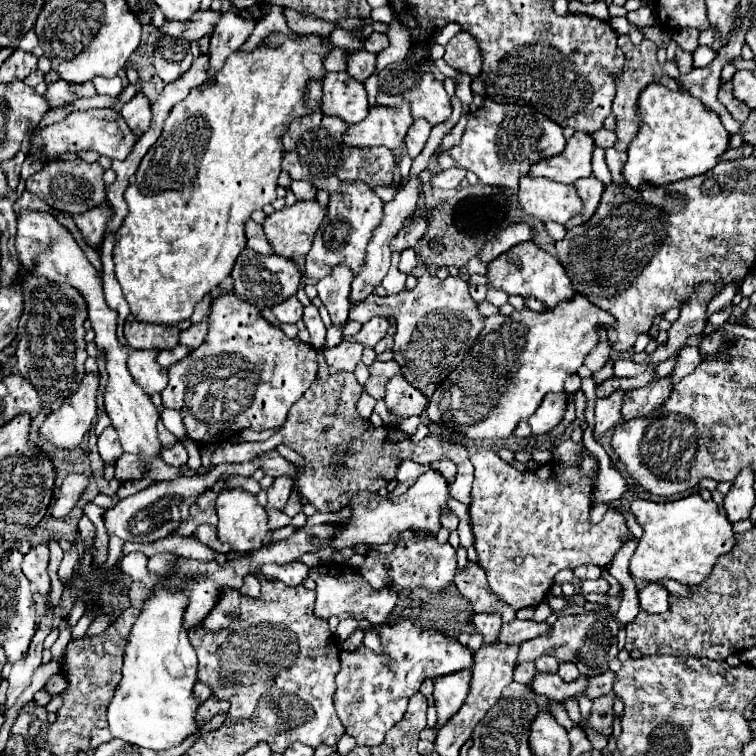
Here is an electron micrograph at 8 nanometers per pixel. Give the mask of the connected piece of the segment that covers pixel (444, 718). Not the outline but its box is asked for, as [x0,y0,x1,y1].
[420,672,470,741]

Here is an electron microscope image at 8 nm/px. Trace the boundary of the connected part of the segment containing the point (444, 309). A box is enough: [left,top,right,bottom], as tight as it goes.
[350,272,486,398]

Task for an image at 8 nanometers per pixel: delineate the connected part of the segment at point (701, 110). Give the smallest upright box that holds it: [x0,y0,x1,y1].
[622,84,728,190]

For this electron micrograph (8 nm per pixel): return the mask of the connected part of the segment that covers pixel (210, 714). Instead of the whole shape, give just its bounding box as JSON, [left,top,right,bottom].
[196,698,228,730]

